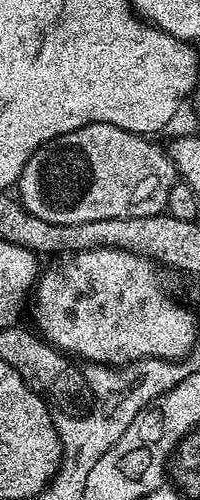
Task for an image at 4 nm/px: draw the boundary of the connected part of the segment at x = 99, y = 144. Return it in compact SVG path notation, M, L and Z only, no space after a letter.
M88 124L82 128L76 128L51 140L51 148L47 147L35 160L25 163L29 167L27 174L21 174L23 178L23 194L19 202L27 202L26 210L39 210L39 219L43 218L43 212L39 208L39 200L35 196L39 194L53 194L59 182L65 182L65 186L73 186L67 194L81 194L83 200L75 200L71 206L71 218L67 218L67 224L82 224L83 222L99 222L100 220L114 220L115 218L143 218L144 216L159 216L166 211L169 204L169 195L173 187L179 184L177 167L173 164L173 157L165 152L157 144L152 144L150 137L145 134L128 132L119 126L110 124Z

